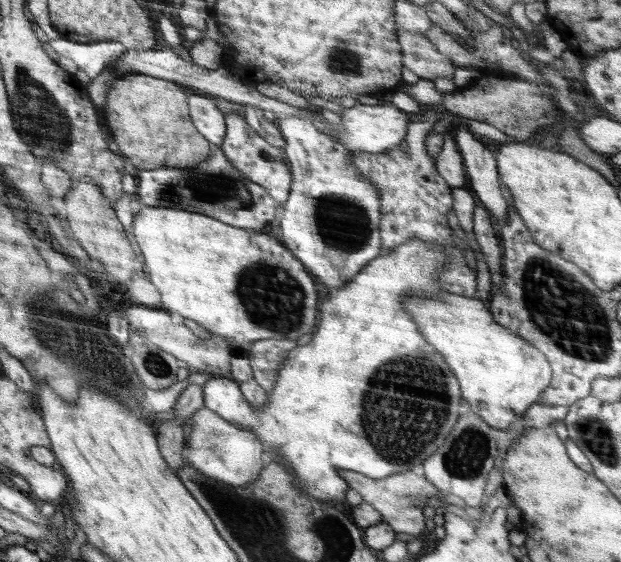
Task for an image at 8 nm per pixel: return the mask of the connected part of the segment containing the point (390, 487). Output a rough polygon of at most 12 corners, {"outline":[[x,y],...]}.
{"outline":[[412,471],[337,472],[395,531],[426,532],[439,488]]}

